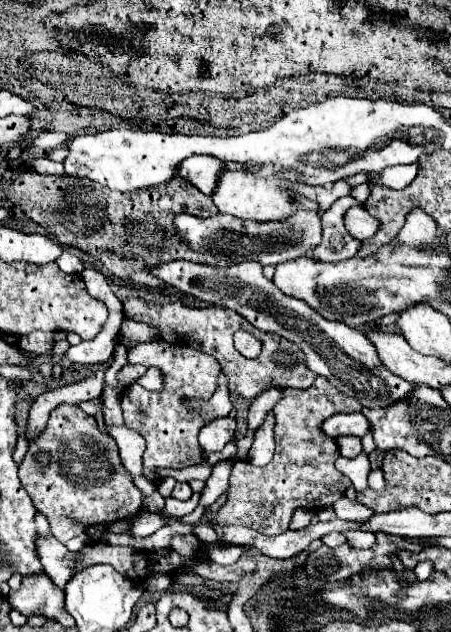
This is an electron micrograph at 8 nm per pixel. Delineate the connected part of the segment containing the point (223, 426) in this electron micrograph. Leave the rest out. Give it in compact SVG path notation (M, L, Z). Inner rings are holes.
M223 417L207 423L199 431L199 445L203 451L221 451L235 435L237 421L233 417Z

